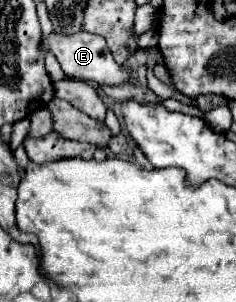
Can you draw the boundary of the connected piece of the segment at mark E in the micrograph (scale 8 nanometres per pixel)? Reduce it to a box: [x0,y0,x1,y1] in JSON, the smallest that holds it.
[41,32,131,84]

